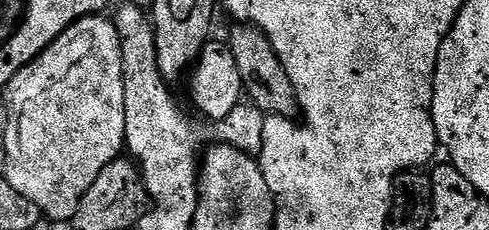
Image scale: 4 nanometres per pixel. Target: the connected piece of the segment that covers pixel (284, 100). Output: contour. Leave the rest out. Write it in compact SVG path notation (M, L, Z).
M237 24L234 27L227 35L227 41L235 56L235 65L239 68L241 77L241 88L248 101L266 115L278 114L284 118L293 118L299 110L297 93L291 84L291 76L287 76L287 68L283 68L271 40L258 26Z

